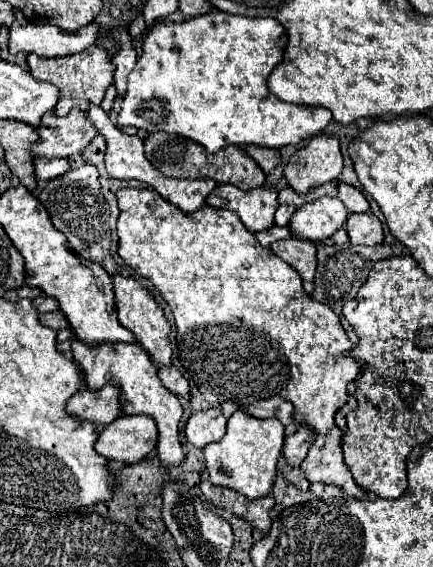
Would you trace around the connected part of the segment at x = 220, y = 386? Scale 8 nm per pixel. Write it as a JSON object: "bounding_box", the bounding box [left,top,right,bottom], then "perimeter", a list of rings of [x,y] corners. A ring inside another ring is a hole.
{"bounding_box":[117,187,367,499],"perimeter":[[[129,187],[129,189],[121,189],[117,191],[117,201],[119,201],[119,209],[121,209],[121,215],[119,215],[119,221],[117,221],[117,235],[119,235],[119,255],[121,259],[133,267],[139,275],[147,277],[153,281],[153,285],[159,289],[159,293],[163,295],[163,299],[169,303],[171,311],[173,311],[173,317],[175,317],[175,327],[177,327],[177,345],[179,345],[179,361],[181,365],[193,373],[193,379],[195,379],[195,385],[199,387],[199,391],[203,393],[203,397],[211,403],[211,405],[219,405],[223,401],[233,401],[237,405],[243,405],[243,399],[259,399],[259,397],[267,397],[271,393],[277,393],[279,397],[283,397],[285,401],[293,403],[295,411],[293,411],[293,419],[299,423],[299,425],[305,425],[309,427],[313,433],[315,433],[315,441],[313,445],[309,447],[309,453],[305,457],[305,461],[301,463],[301,469],[307,477],[309,483],[325,483],[325,485],[337,485],[341,487],[349,497],[353,499],[367,499],[367,491],[359,489],[359,485],[355,485],[355,479],[351,477],[351,471],[345,467],[343,463],[343,453],[341,453],[341,429],[335,425],[333,421],[333,415],[337,413],[337,409],[347,401],[347,385],[349,381],[355,381],[359,377],[359,371],[361,371],[361,363],[359,361],[353,361],[351,355],[345,355],[345,351],[349,351],[353,347],[353,343],[347,339],[341,323],[339,323],[339,317],[333,313],[333,309],[329,305],[323,305],[323,303],[317,303],[313,301],[305,291],[303,291],[303,285],[301,285],[301,277],[299,273],[287,265],[283,259],[275,257],[271,253],[269,247],[261,247],[253,233],[249,233],[243,223],[239,221],[239,217],[231,211],[221,211],[221,209],[215,209],[215,207],[209,207],[205,205],[203,209],[199,209],[197,213],[193,215],[187,215],[183,213],[179,207],[167,203],[167,199],[163,199],[157,191],[151,191],[151,189],[135,189],[135,187]],[[203,327],[219,327],[219,337],[197,337],[197,331],[203,329]]]}

